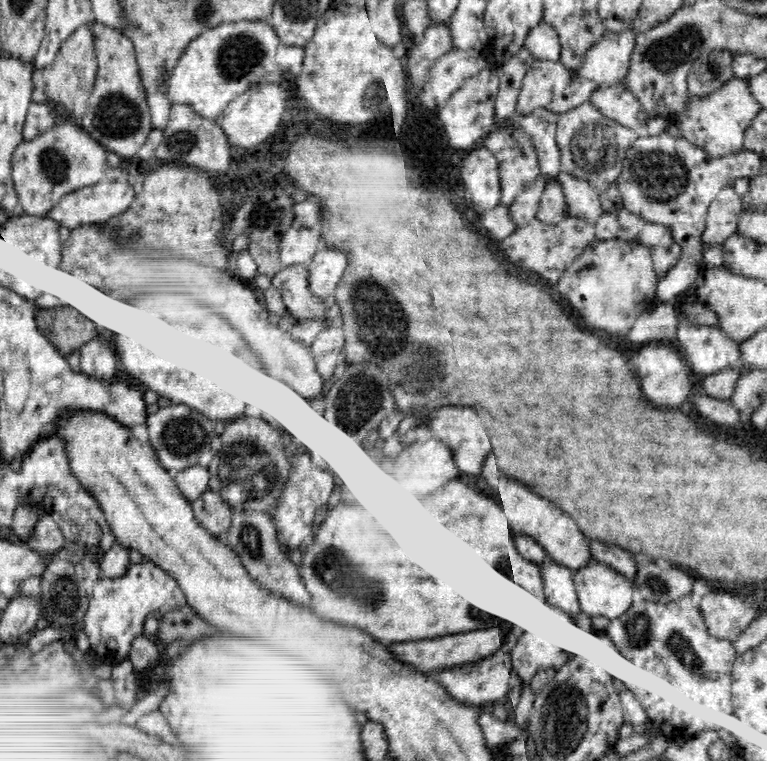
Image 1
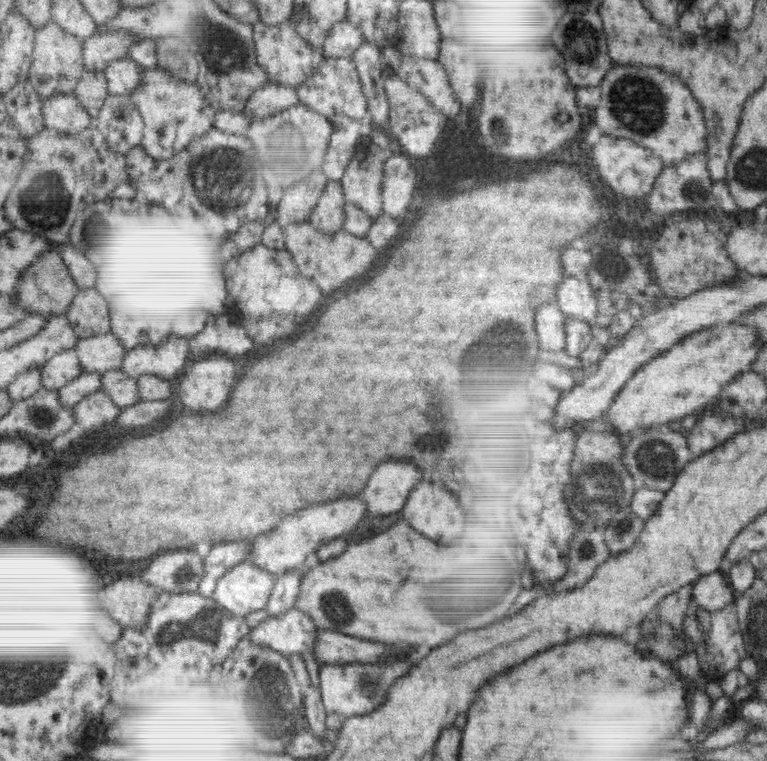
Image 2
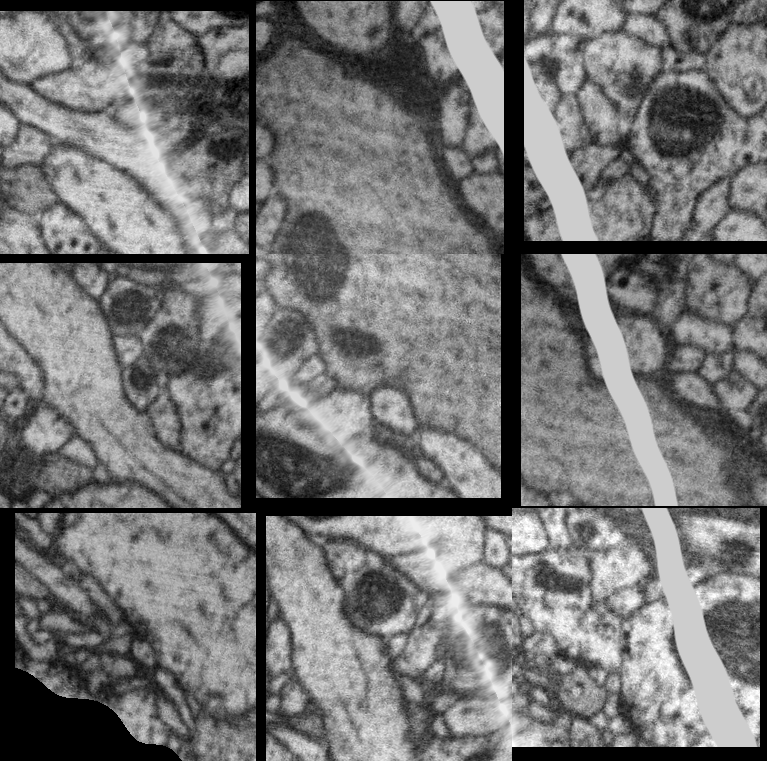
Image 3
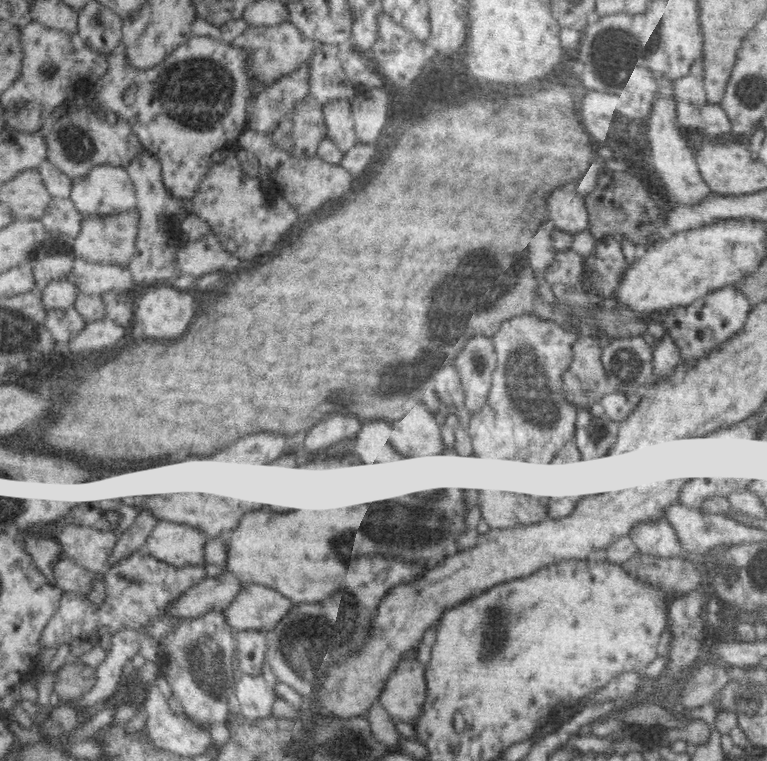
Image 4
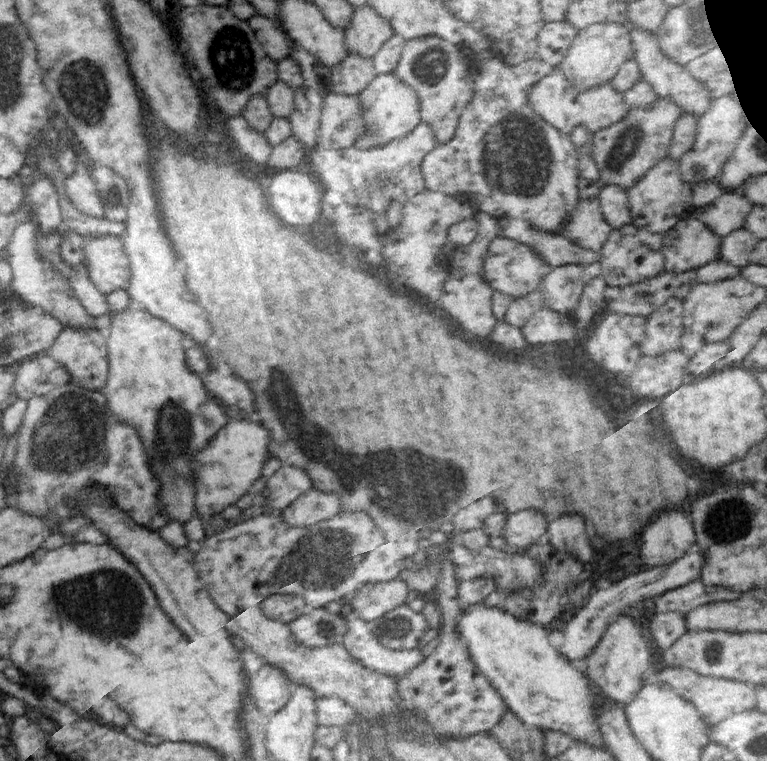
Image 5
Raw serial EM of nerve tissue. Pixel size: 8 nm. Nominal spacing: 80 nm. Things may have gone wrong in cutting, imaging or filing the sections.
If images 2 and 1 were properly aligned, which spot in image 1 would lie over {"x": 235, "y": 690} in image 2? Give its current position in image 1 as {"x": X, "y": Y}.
{"x": 602, "y": 713}

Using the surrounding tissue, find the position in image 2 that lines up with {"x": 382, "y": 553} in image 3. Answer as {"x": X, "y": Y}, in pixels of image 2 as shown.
{"x": 371, "y": 642}

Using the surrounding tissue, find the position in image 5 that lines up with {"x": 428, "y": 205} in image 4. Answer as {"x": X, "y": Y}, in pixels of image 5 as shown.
{"x": 489, "y": 411}

